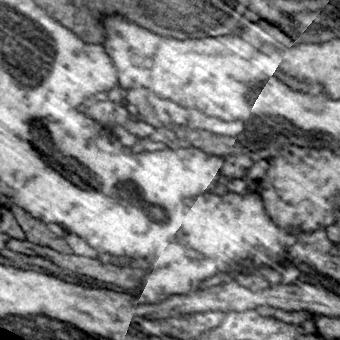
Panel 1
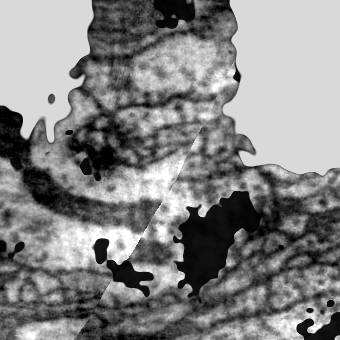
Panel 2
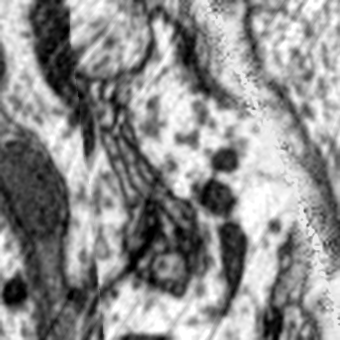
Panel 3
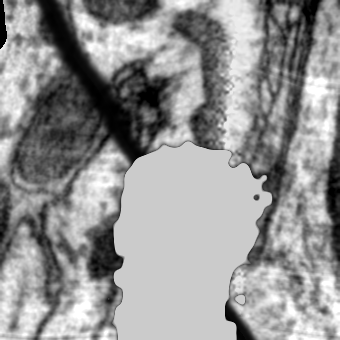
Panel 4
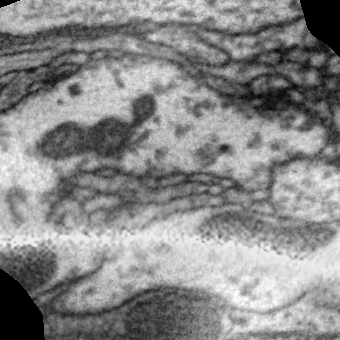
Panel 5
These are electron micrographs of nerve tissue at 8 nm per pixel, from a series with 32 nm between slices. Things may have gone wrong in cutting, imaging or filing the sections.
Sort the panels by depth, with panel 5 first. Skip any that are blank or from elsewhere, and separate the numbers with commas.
5, 3, 1, 4, 2

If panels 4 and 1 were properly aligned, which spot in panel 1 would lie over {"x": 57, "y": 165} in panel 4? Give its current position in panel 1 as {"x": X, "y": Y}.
{"x": 212, "y": 16}

